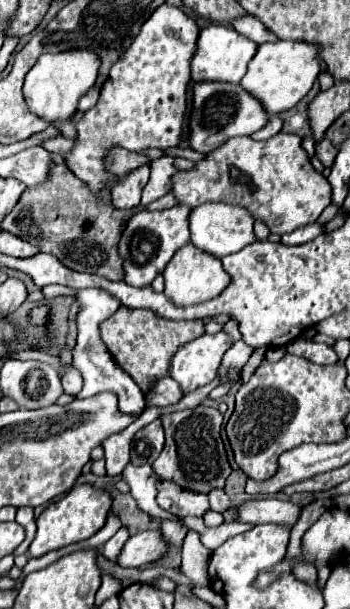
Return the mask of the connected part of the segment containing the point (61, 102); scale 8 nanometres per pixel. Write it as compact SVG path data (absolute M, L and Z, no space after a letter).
M75 49L75 51L63 51L63 53L45 53L37 59L37 63L31 67L31 71L25 77L23 95L33 115L47 119L49 123L57 119L67 119L77 111L79 97L95 85L95 79L99 75L99 57L93 51L87 49Z

